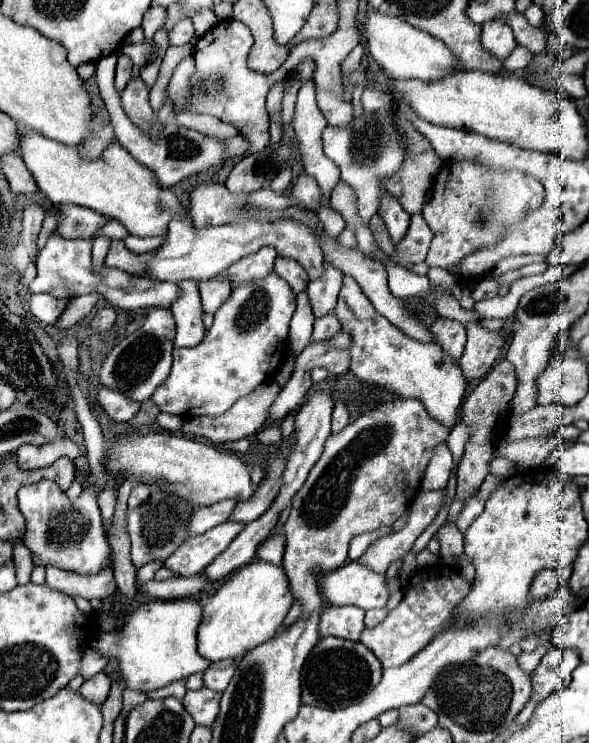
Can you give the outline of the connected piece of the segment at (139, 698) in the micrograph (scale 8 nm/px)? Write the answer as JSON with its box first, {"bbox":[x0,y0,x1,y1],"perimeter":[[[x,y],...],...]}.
{"bbox":[120,688,148,717],"perimeter":[[[126,688],[125,691],[123,691],[122,699],[123,707],[120,714],[122,714],[124,717],[127,717],[129,711],[133,707],[143,703],[145,700],[148,699],[148,697],[144,693],[136,693],[133,690]]]}

